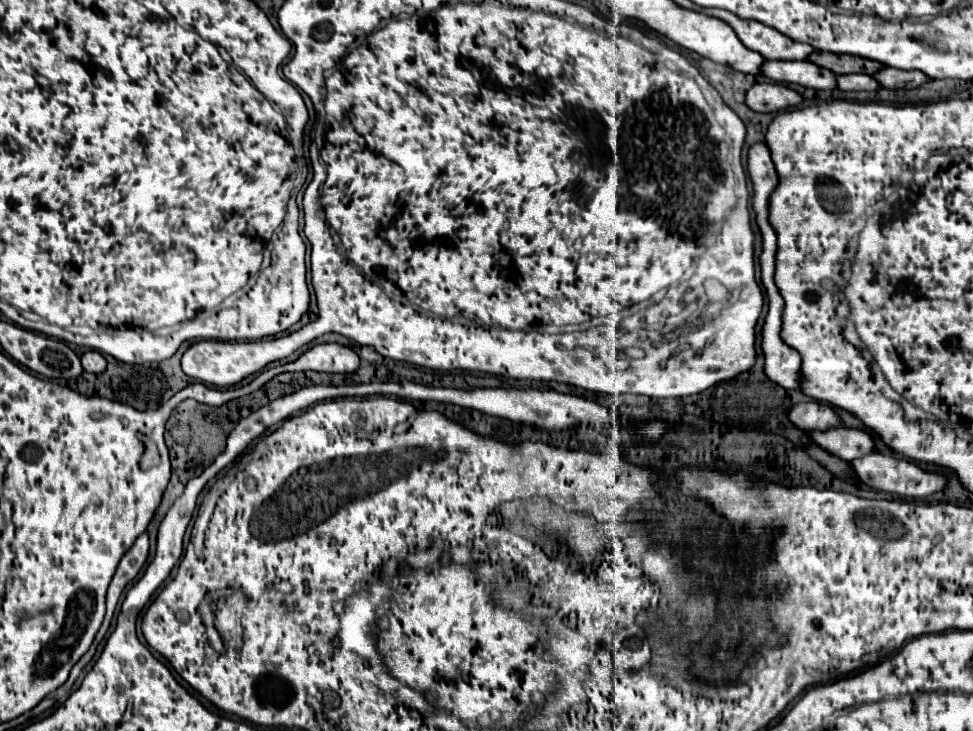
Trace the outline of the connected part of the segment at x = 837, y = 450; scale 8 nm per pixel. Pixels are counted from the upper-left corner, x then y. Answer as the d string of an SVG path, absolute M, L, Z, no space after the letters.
M831 428L823 432L809 432L813 442L825 448L827 452L843 458L843 460L855 460L867 454L877 452L875 438L867 430L855 430L855 428Z

